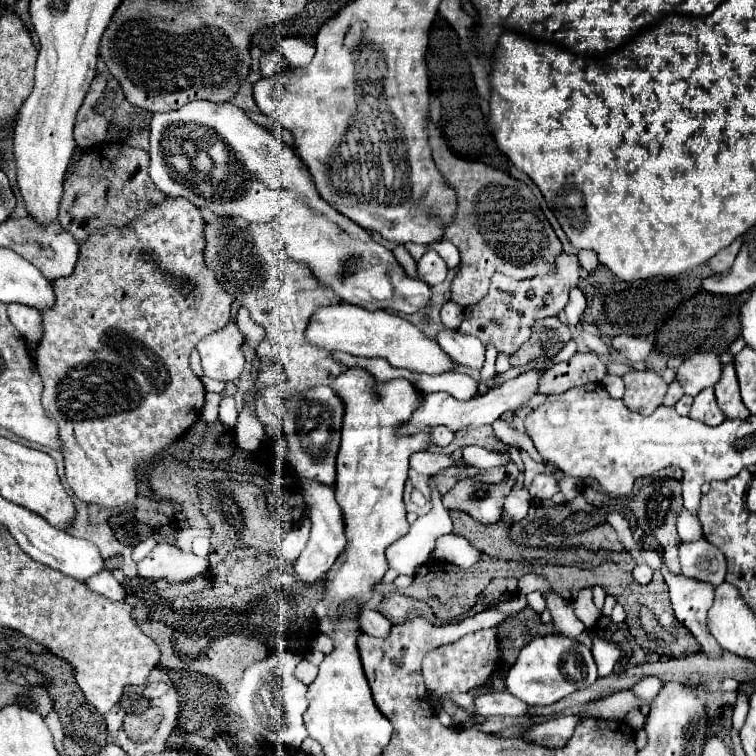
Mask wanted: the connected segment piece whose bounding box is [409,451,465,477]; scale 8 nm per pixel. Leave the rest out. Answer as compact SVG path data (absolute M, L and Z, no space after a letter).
M421 451L421 453L413 453L409 459L409 467L421 475L437 475L441 469L453 467L453 465L465 465L461 459L459 461L451 461L449 455L445 453L431 453L431 451Z

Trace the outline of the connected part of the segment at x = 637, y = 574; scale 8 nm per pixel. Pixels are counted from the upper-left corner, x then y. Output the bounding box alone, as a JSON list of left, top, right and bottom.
[632,565,653,584]

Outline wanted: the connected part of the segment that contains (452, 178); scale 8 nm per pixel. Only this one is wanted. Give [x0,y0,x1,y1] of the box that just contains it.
[427,119,563,307]

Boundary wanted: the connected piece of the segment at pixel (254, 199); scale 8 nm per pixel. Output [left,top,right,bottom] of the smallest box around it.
[149,101,431,313]

